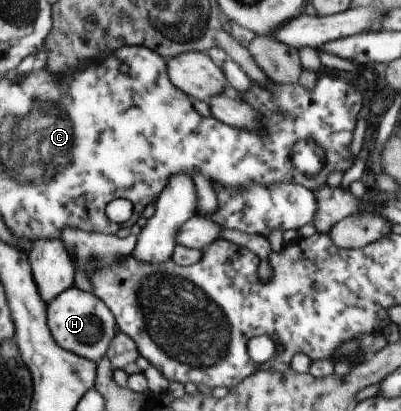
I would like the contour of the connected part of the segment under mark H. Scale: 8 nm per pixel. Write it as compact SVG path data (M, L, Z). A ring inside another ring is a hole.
M74 285L46 304L46 323L54 343L78 357L97 364L114 337L114 318L103 300L76 289Z

